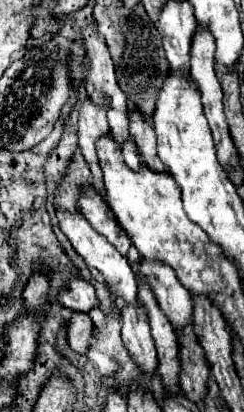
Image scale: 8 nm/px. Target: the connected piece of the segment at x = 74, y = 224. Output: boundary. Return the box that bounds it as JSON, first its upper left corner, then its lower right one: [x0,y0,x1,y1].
[57,209,137,305]

